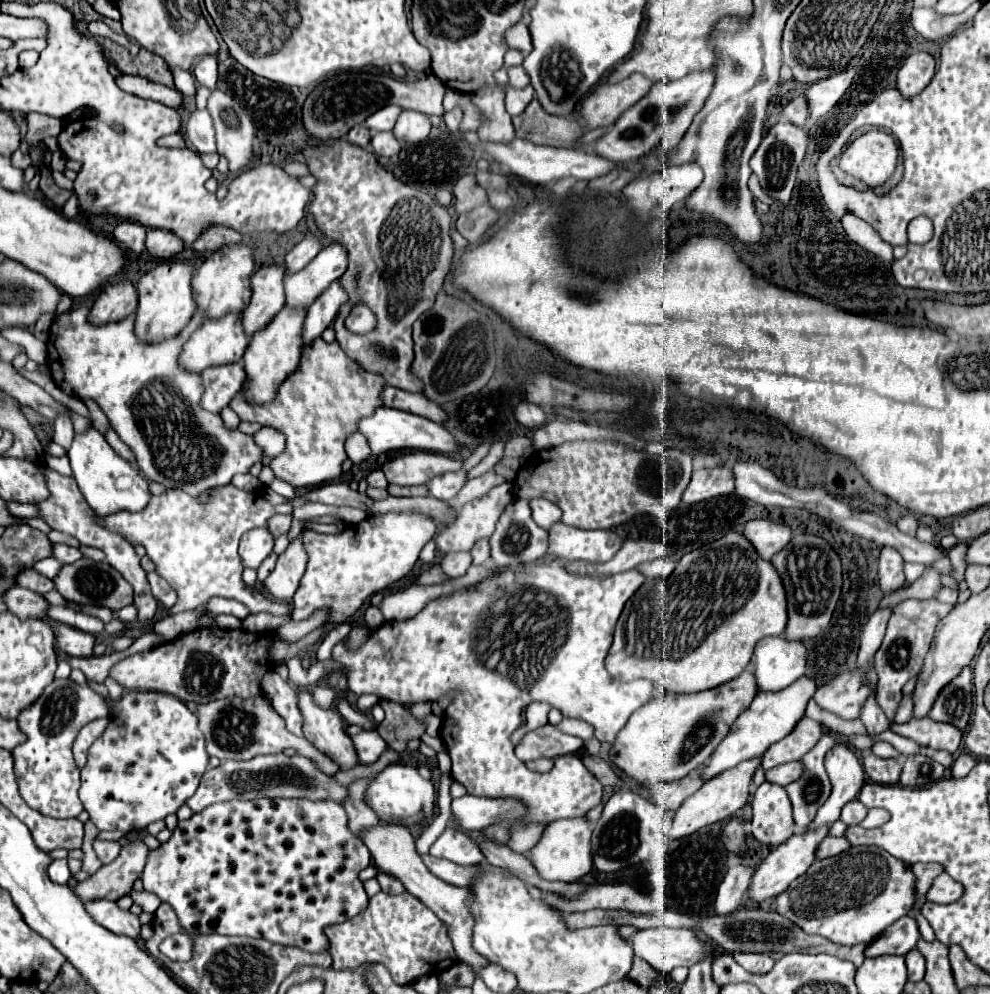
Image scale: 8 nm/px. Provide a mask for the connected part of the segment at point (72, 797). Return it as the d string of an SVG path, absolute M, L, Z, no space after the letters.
M71 678L67 680L53 680L45 692L41 694L39 700L35 700L27 710L23 710L17 718L19 728L27 734L27 740L23 744L19 744L13 750L13 758L15 758L15 776L19 782L19 792L21 798L33 808L39 810L45 816L53 816L53 818L75 818L83 806L81 800L77 796L79 790L79 768L75 766L73 760L73 740L77 736L77 732L89 722L89 720L97 720L97 718L107 718L109 716L109 704L107 698L103 698L101 694L93 692L89 686L79 686L75 684Z

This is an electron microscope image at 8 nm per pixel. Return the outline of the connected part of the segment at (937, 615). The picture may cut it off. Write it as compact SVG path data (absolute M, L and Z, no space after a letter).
M933 598L931 600L905 600L893 608L885 640L875 656L875 672L879 678L877 680L877 702L889 718L895 716L895 710L901 700L903 684L909 678L917 676L917 672L921 670L921 664L931 646L933 632L935 632L939 620L943 616L947 616L951 610L953 610L951 604L941 604Z

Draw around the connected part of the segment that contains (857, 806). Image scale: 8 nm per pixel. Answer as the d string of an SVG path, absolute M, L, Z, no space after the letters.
M857 798L851 800L851 802L847 802L847 804L843 806L843 810L841 810L841 820L843 820L847 826L859 824L865 816L867 816L867 808L865 808Z

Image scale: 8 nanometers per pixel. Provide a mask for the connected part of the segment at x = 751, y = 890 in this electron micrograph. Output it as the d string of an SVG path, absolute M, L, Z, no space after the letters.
M823 828L821 832L801 832L801 834L795 834L787 842L783 842L775 850L771 850L769 856L761 862L761 866L753 874L751 886L747 888L747 898L751 902L755 902L755 904L761 904L765 900L773 900L775 896L779 896L797 876L801 876L813 864L817 842L821 842L827 836L827 830L829 828Z

